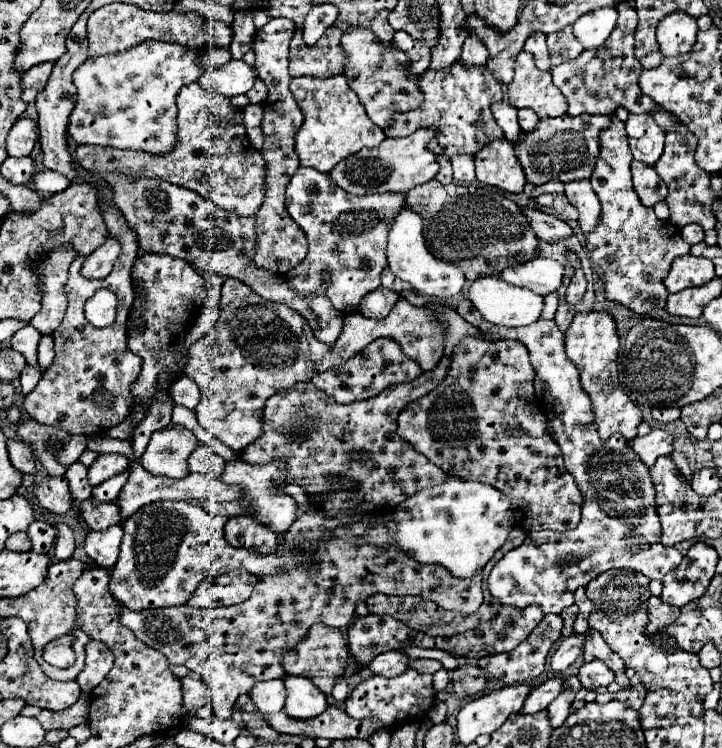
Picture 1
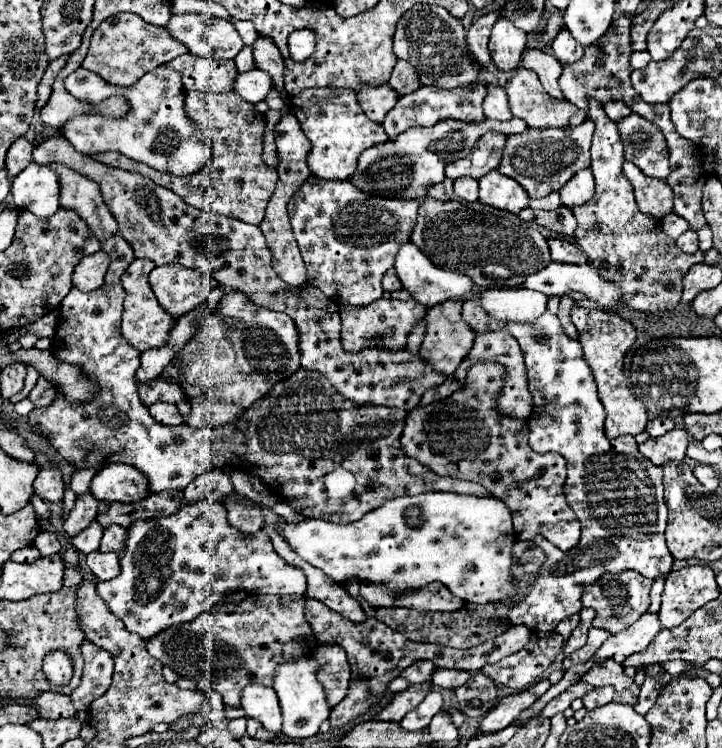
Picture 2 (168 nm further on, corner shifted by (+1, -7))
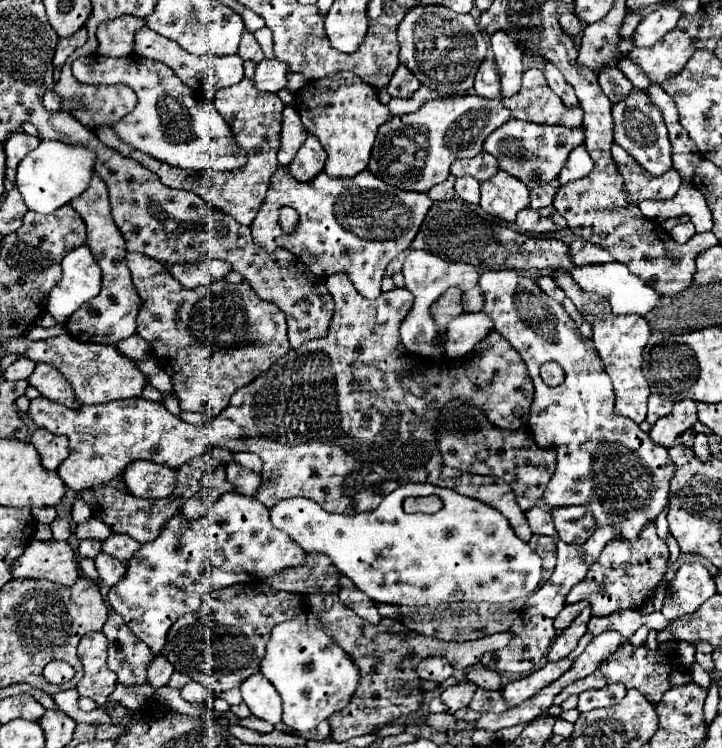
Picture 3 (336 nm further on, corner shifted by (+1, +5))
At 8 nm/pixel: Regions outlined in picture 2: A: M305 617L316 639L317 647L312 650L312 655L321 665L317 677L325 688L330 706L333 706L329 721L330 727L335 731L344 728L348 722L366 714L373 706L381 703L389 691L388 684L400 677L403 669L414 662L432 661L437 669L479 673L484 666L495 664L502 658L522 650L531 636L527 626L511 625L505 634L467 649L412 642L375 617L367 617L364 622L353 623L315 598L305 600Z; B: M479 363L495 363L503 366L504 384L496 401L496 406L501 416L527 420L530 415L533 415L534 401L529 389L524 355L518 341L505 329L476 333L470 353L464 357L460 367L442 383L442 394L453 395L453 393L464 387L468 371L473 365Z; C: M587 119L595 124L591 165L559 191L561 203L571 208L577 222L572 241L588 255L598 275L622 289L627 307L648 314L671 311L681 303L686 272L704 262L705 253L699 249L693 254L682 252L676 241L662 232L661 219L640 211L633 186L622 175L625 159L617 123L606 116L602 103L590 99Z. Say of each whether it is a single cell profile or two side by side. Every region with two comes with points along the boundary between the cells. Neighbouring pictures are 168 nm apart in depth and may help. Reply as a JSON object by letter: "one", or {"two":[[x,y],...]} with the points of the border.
{"A":{"two":[[317,645],[337,643],[345,652],[349,663],[348,691],[345,697],[333,706]]},"B":"one","C":{"two":[[588,167],[591,169],[594,179],[593,193],[583,203],[575,204],[571,209]]}}

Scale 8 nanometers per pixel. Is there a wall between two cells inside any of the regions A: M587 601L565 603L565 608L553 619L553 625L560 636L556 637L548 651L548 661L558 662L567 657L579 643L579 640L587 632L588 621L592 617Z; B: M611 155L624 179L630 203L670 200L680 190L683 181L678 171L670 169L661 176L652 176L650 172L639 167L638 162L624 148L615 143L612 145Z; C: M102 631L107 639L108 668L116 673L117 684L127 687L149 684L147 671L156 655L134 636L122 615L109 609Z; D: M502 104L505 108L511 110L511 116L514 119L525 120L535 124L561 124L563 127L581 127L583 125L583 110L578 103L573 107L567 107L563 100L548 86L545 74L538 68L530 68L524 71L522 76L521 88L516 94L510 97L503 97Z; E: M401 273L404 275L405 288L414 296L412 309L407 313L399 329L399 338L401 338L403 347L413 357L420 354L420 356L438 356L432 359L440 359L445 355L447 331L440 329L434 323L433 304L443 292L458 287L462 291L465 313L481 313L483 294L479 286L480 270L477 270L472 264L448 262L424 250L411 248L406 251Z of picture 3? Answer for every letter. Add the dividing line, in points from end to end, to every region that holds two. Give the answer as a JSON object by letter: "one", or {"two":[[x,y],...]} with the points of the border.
{"A":{"two":[[588,607],[575,618],[563,631]]},"B":"one","C":"one","D":"one","E":"one"}

